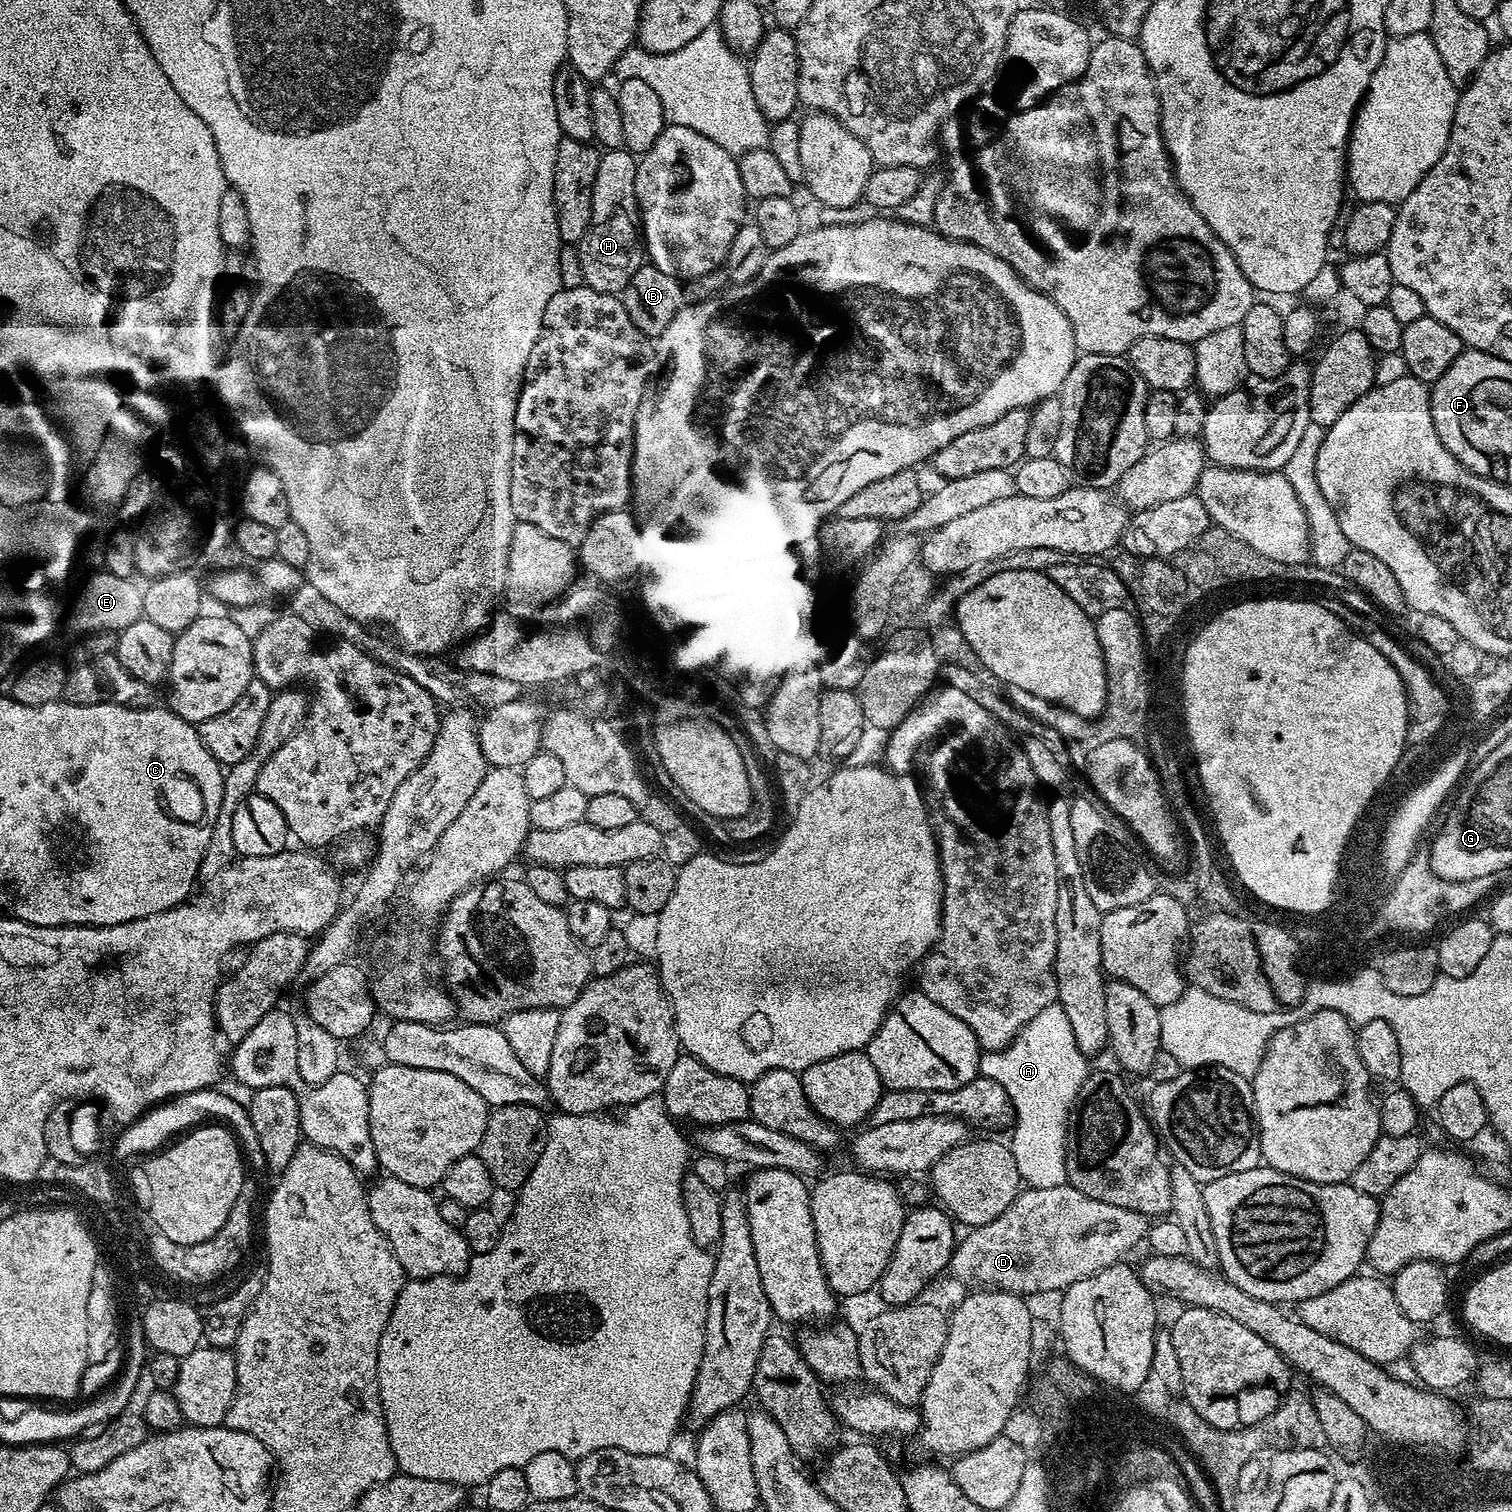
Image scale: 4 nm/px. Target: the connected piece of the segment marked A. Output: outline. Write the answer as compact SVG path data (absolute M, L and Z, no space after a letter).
M1053 1002L1038 1014L1034 1014L1034 1018L1030 1018L1028 1024L1020 1027L1007 1047L981 1055L979 1075L994 1078L994 1082L998 1082L1002 1090L1006 1090L1012 1103L1014 1127L1011 1129L1013 1132L1010 1147L1021 1181L1029 1188L1049 1188L1068 1183L1064 1157L1064 1146L1068 1142L1068 1115L1072 1112L1072 1103L1076 1101L1085 1078L1090 1074L1088 1064L1089 1057L1078 1050L1074 1042L1074 1033L1070 1030L1070 1021L1066 1019L1059 1002Z

